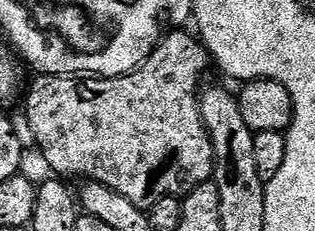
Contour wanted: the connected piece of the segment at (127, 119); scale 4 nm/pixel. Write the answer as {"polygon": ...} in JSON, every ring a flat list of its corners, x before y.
{"polygon":[[185,31,166,32,162,36,161,42,154,47,153,54,138,69,124,73,122,77,98,77,96,75,51,77,41,75,36,78,38,81,33,86,31,86,32,84,28,86,23,97,23,102,25,101,23,116,29,120,31,137,37,140,37,145,41,148,46,163,57,172,54,174,58,178,81,177,80,179,85,181,98,181,107,187,111,187,111,191,119,191,119,195,123,195,123,199,131,199,131,203,135,203,143,210,148,210,150,205,154,205,155,202,164,197,184,198,186,193,190,193,192,189,199,187,204,181,212,178,213,144,201,119,201,106,199,104,199,90,202,88,201,76,208,71,209,65,211,69,211,58,209,50,201,44,200,40,192,32,190,32,191,34,181,32]]}

